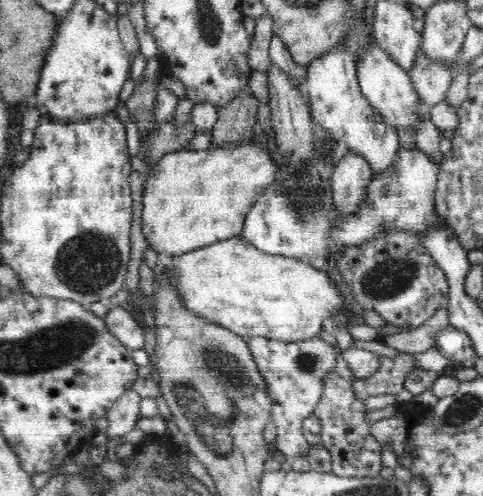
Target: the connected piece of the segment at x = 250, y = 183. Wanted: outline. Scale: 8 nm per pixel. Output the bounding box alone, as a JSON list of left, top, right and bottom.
[142,140,278,257]

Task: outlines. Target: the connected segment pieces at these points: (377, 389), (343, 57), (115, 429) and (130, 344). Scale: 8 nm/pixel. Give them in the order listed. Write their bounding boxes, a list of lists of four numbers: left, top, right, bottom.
[[352,362,414,401],[306,50,400,175],[105,389,141,440],[105,306,144,351]]

